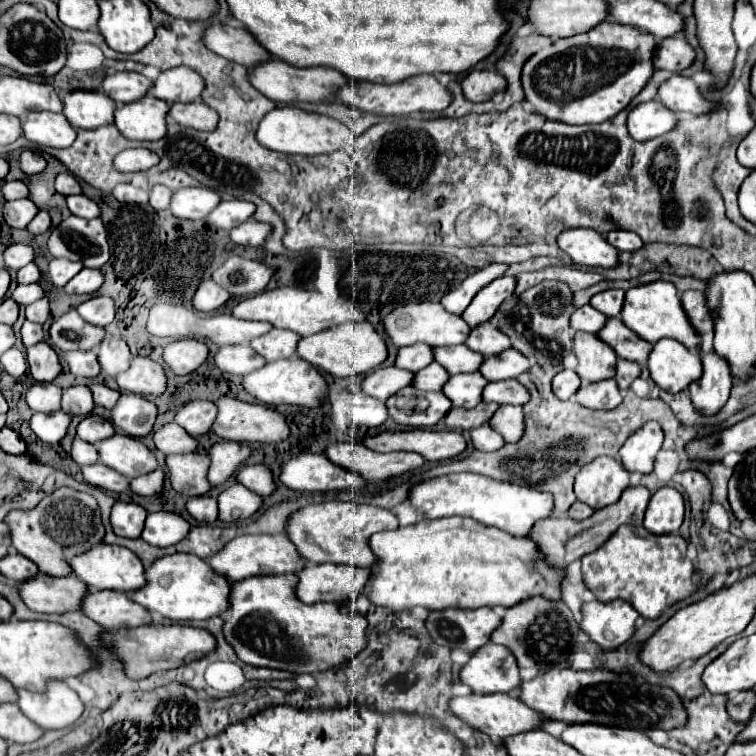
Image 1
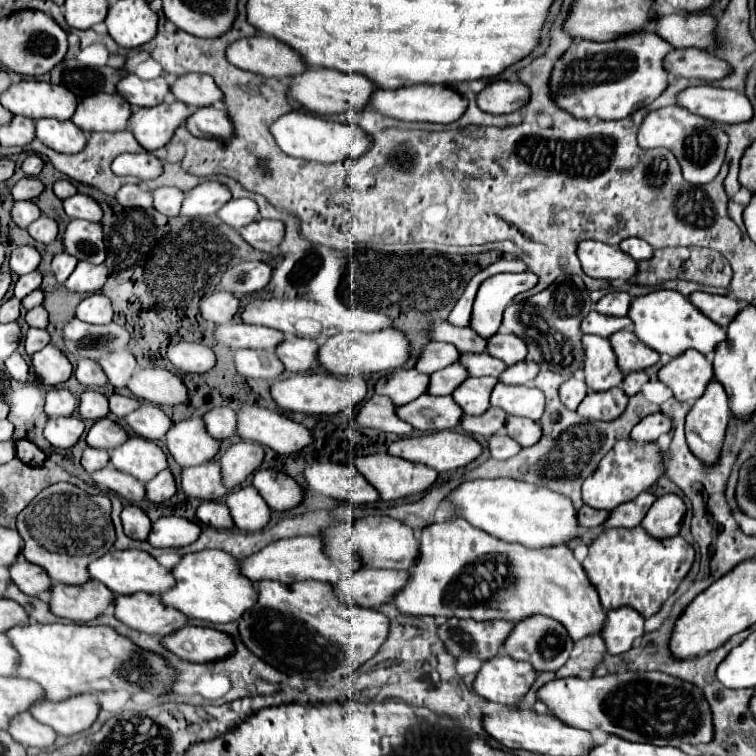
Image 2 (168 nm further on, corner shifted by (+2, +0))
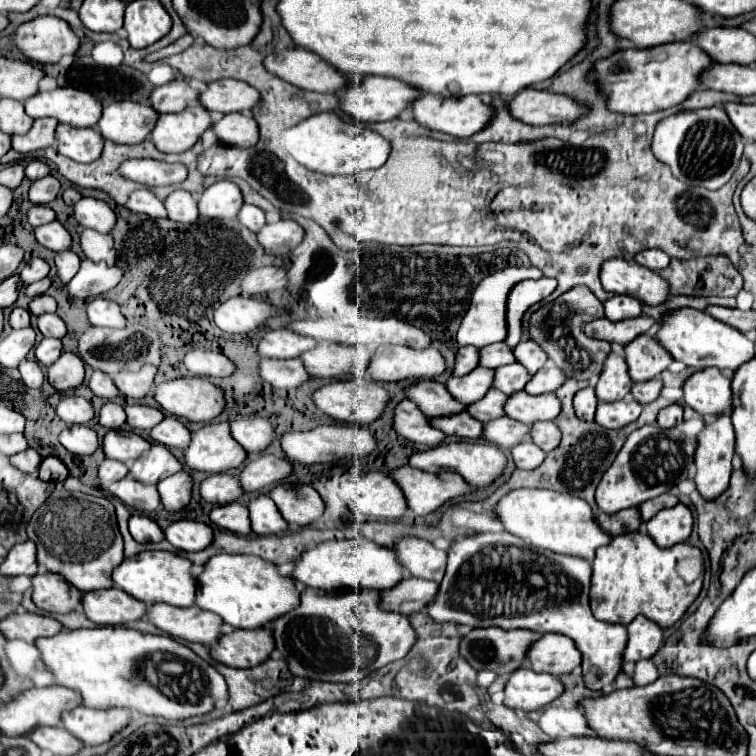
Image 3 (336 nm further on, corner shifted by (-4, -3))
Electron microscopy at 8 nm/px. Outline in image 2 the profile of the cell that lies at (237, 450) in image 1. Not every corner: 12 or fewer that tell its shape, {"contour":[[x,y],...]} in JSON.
{"contour":[[237,442],[221,456],[223,484],[233,490],[263,464],[259,444]]}

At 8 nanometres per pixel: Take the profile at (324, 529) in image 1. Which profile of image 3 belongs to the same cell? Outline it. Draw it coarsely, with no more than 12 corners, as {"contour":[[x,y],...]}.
{"contour":[[405,535],[391,549],[413,577],[443,579],[447,553]]}

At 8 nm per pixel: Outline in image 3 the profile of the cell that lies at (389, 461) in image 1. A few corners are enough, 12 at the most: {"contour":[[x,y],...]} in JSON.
{"contour":[[387,471],[407,511],[427,515],[471,487],[457,473]]}

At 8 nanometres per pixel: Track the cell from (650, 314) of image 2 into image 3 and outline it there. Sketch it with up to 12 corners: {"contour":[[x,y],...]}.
{"contour":[[681,307],[655,339],[687,367],[735,371],[753,341],[711,315]]}

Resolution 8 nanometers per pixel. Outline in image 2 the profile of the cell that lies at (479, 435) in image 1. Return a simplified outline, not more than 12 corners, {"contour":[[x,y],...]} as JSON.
{"contour":[[503,432],[491,436],[491,456],[509,460],[521,450],[513,438]]}

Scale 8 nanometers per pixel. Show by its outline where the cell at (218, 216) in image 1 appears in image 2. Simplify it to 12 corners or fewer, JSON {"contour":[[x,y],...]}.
{"contour":[[231,198],[217,212],[239,230],[257,220],[259,206]]}

